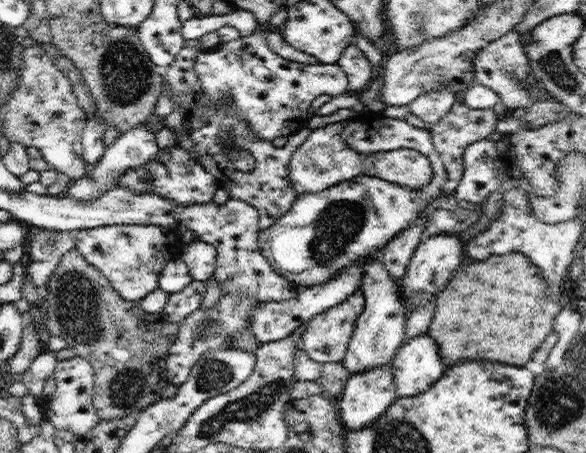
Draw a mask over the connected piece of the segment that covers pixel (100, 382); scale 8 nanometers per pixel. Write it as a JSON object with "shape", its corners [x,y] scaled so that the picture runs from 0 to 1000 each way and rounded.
{"shape":[[[128,545],[106,565],[99,589],[85,607],[73,651],[80,724],[87,742],[106,746],[116,768],[126,768],[131,784],[147,792],[160,815],[159,894],[171,929],[235,916],[276,879],[275,865],[285,852],[282,795],[287,770],[299,757],[304,713],[283,709],[276,691],[246,687],[237,667],[208,660],[184,614],[166,589],[154,585]]]}

